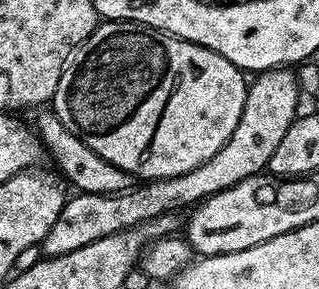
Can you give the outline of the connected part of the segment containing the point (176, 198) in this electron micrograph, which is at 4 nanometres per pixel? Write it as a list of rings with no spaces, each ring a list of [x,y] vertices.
[[[283,66],[257,73],[249,81],[244,110],[240,114],[240,122],[236,122],[236,130],[232,130],[232,138],[228,138],[228,142],[224,142],[224,146],[220,146],[220,150],[216,150],[208,162],[179,176],[152,180],[138,186],[142,188],[131,186],[124,192],[117,192],[115,196],[86,192],[71,195],[60,210],[60,218],[52,222],[50,232],[42,239],[40,247],[43,257],[63,256],[117,232],[140,228],[161,216],[178,214],[181,208],[193,209],[207,196],[220,194],[220,190],[228,190],[244,182],[244,178],[265,173],[270,167],[272,154],[276,154],[276,146],[280,146],[284,134],[288,134],[288,126],[292,126],[299,115],[298,100],[297,71]]]

